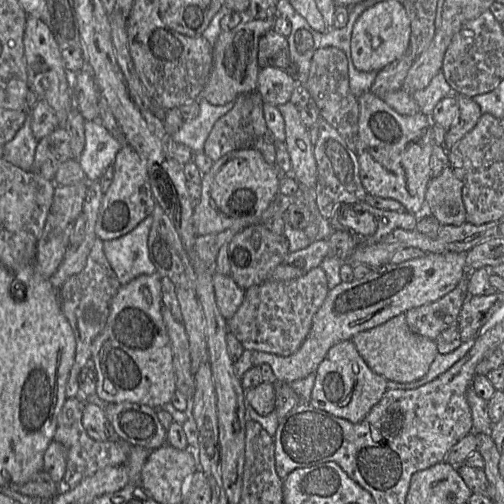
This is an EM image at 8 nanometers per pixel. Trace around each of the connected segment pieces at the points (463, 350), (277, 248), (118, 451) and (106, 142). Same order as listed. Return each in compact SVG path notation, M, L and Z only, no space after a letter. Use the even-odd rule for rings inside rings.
M469 339L461 343L461 345L454 351L447 354L438 353L432 362L427 374L421 379L409 382L409 383L399 383L392 380L387 381L388 389L403 389L412 390L421 387L435 378L437 378L442 373L446 372L454 363L464 357L467 352L473 347L475 343L474 339Z
M256 223L242 229L227 245L230 276L243 289L267 281L271 272L290 253L287 238L283 234L271 232L264 223Z
M67 397L58 416L53 441L60 442L67 450L66 471L61 483L64 489L75 487L85 478L107 466L123 465L128 457L120 440L96 441L87 434L82 424L84 406L85 402L81 398Z
M85 120L85 146L78 159L87 177L87 183L100 180L106 169L113 165L122 144L98 120Z

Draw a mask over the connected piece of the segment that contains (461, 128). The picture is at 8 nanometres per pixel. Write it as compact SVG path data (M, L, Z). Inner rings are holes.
M456 94L458 115L455 123L447 130L444 147L450 150L460 139L470 132L482 115L480 106L473 98Z

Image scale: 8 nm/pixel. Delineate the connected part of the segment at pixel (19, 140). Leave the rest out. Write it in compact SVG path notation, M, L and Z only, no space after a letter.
M31 109L23 126L12 140L2 147L2 157L24 171L32 171L38 140L34 137L31 126Z

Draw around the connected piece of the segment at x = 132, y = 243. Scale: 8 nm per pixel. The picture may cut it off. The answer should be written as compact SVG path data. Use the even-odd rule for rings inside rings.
M149 215L129 233L103 241L105 256L121 285L142 274L156 273L148 250L148 236L152 222L153 217Z

